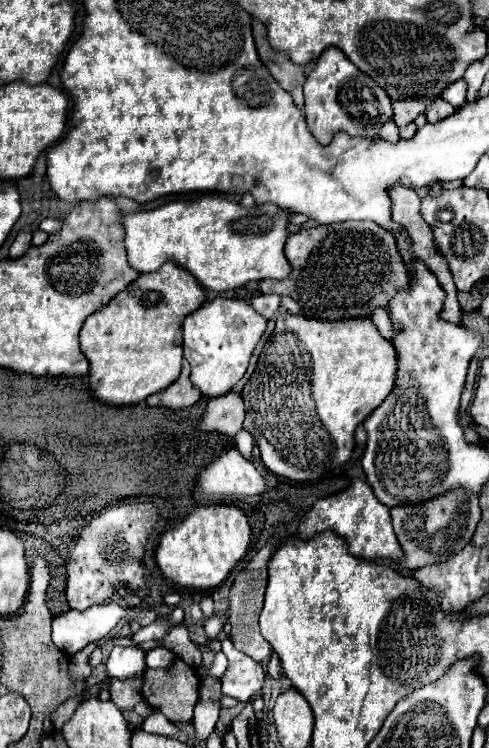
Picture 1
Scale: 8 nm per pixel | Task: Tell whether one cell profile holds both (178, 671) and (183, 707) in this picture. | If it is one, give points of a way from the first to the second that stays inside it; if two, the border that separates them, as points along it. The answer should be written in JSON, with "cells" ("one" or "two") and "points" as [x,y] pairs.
{"cells":"one","points":[[181,689]]}

